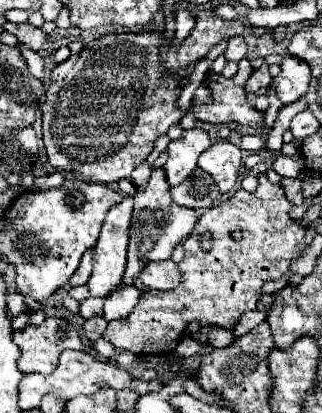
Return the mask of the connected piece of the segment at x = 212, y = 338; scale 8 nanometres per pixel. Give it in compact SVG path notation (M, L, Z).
M212 327L208 333L208 343L212 347L228 347L230 343L234 343L232 331L230 329L222 329L222 327Z

